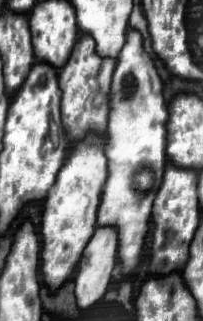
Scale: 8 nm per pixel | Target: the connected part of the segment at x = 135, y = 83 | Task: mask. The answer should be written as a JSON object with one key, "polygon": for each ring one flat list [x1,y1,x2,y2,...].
{"polygon":[[129,29,125,47,117,57,117,69,113,73,113,87,109,95,109,123,107,123,107,169,109,177,103,187,103,197,99,205,97,225,111,225,119,231,119,259,123,271,131,273,139,263,143,239,147,233,147,223,151,215,151,205,157,187,137,193,133,179,141,169,151,169,155,183,161,181,165,169,165,147,167,147,167,103,163,97,163,83,151,57,143,49,143,37,139,31]]}

